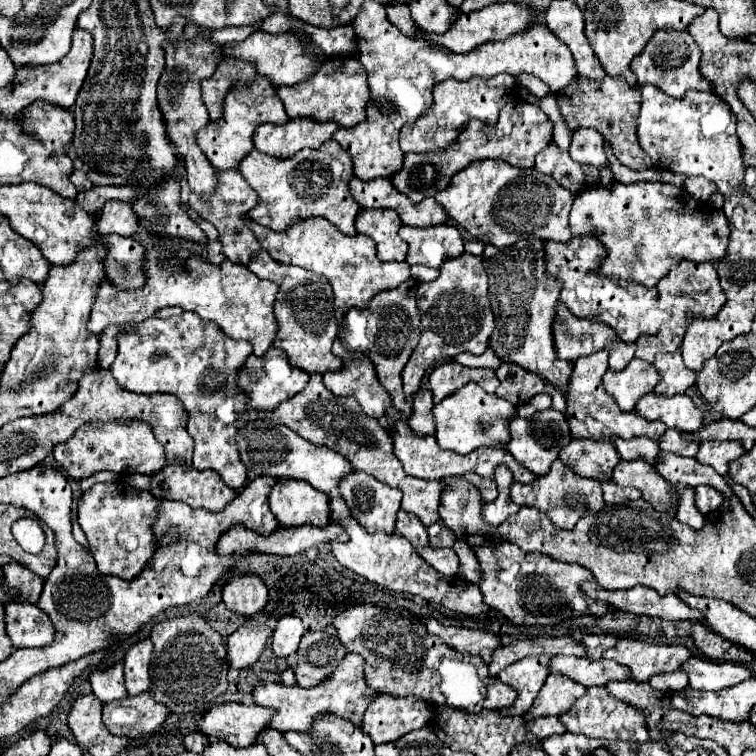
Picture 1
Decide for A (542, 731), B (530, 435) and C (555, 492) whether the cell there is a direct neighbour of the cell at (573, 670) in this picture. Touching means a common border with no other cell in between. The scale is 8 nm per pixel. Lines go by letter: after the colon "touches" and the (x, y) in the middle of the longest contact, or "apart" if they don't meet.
A: apart
B: apart
C: apart

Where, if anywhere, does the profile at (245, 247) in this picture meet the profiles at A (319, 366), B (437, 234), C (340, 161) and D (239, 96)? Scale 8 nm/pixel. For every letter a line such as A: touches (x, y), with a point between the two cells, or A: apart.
A: touches (252, 256)
B: apart
C: touches (251, 188)
D: touches (227, 169)

